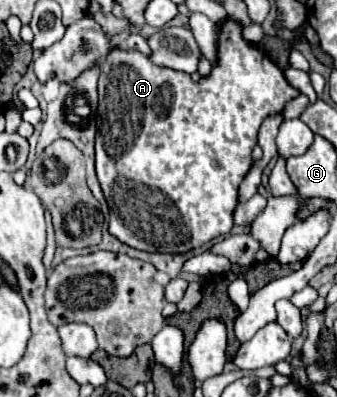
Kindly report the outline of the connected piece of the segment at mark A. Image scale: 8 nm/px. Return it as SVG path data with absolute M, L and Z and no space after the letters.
M225 18L217 24L217 58L211 66L211 74L203 76L199 82L193 82L189 74L179 70L169 70L165 66L153 64L145 54L131 48L115 46L105 58L101 58L101 74L99 74L99 108L97 108L97 140L95 140L95 166L97 166L97 178L105 192L111 216L109 216L109 232L125 242L131 248L145 250L145 252L187 252L191 248L197 248L217 236L223 236L233 226L233 210L237 206L237 188L243 180L243 176L251 170L251 150L257 146L257 132L269 114L277 114L283 110L285 102L289 102L299 92L289 86L287 78L283 76L283 70L269 58L269 54L259 48L257 44L251 44L243 38L243 26L235 22L233 18Z

